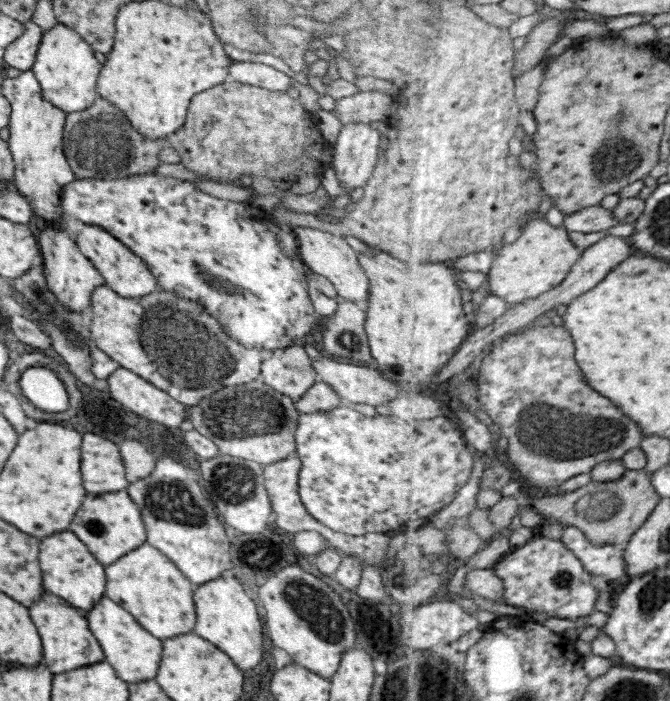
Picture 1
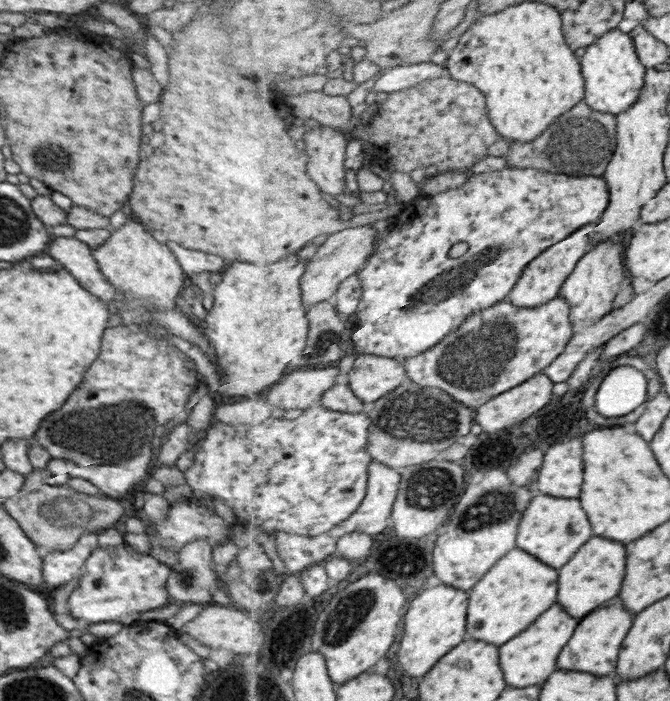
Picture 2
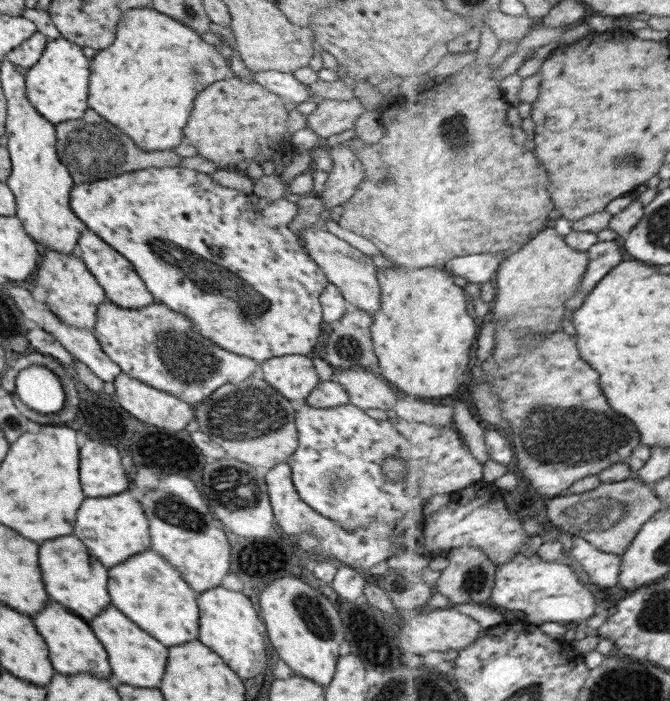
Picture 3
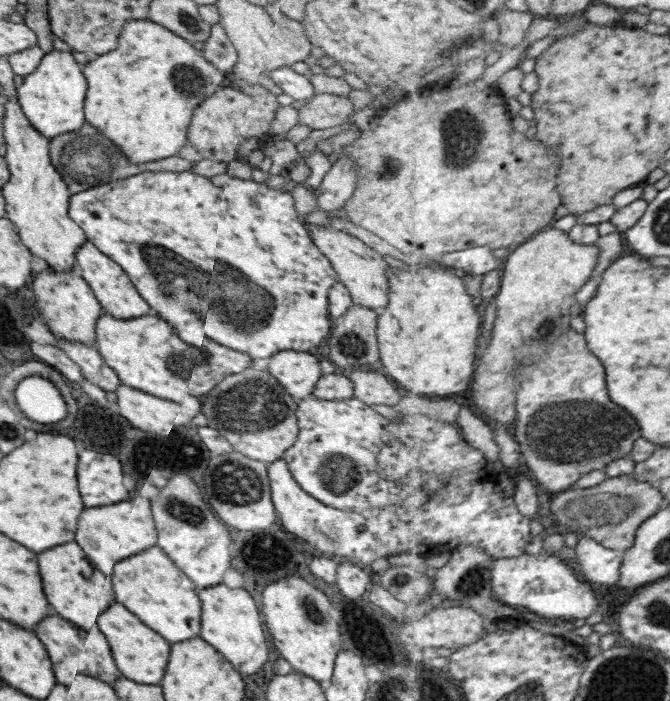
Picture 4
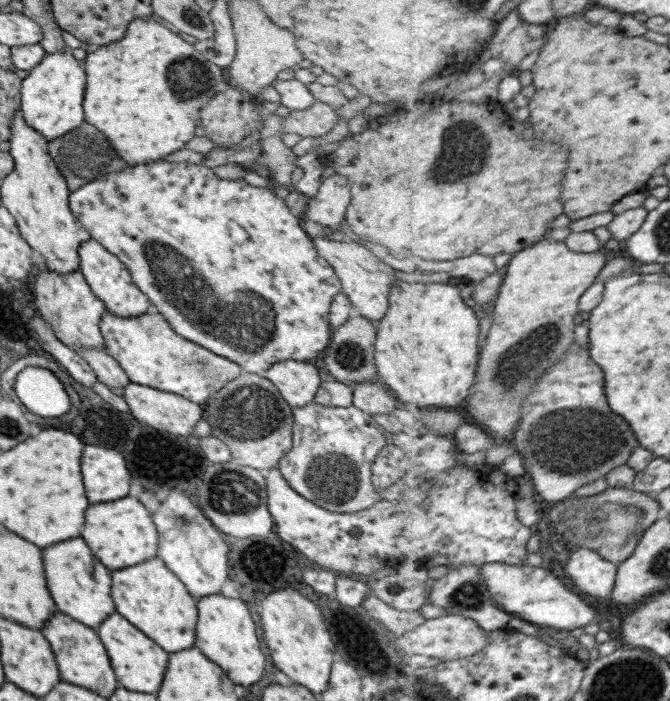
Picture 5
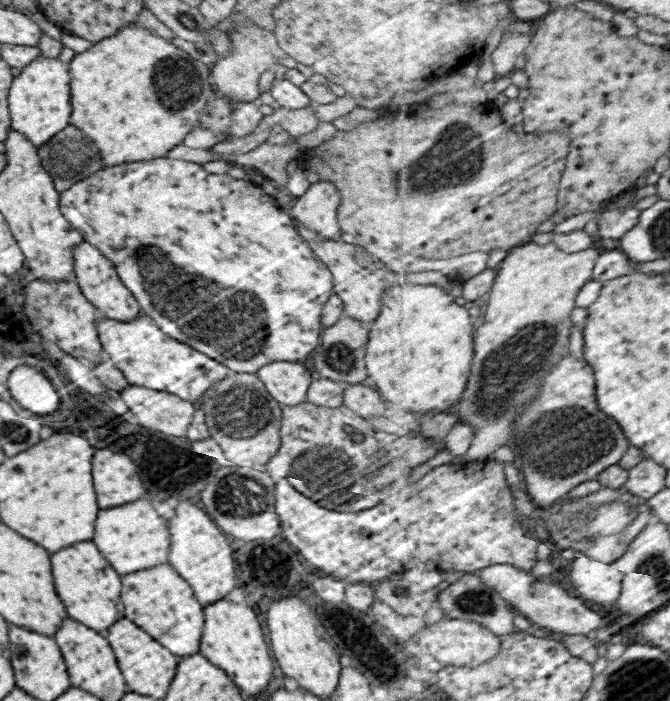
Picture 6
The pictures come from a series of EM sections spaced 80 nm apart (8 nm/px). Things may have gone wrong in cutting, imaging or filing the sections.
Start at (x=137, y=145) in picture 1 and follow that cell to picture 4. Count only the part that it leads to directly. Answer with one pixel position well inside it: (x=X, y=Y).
(x=70, y=153)

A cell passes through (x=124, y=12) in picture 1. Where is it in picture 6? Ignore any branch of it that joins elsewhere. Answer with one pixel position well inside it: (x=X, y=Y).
(x=136, y=95)

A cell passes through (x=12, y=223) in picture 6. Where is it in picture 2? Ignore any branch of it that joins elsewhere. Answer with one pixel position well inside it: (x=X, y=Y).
(x=635, y=173)

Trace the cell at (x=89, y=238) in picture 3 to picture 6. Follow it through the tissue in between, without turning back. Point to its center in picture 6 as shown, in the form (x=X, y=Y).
(x=97, y=277)

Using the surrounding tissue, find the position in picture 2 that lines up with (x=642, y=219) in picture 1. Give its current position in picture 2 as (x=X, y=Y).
(x=33, y=216)

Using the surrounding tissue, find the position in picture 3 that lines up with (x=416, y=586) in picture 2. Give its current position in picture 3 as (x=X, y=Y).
(x=247, y=583)

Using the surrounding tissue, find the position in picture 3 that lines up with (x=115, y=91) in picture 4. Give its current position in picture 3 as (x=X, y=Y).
(x=117, y=84)

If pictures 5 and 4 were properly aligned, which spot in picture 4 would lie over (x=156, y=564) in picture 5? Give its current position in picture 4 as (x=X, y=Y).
(x=158, y=557)

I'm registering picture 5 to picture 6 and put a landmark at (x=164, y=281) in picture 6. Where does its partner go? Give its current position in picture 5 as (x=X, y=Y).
(x=173, y=283)

